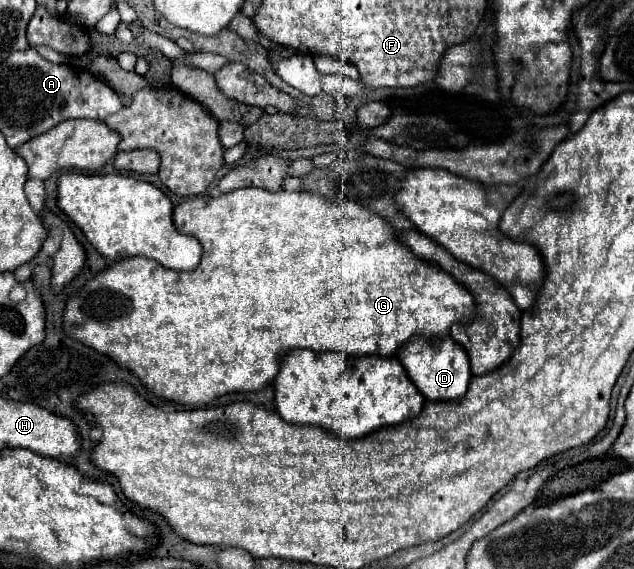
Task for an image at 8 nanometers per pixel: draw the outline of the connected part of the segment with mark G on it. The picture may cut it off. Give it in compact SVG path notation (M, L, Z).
M241 188L241 190L221 194L217 198L211 198L211 196L185 198L181 204L175 206L173 220L179 232L195 236L203 246L203 260L193 272L187 272L187 274L171 272L163 268L161 264L143 257L121 260L113 264L109 270L103 270L91 282L87 282L67 302L65 320L63 320L65 332L69 336L95 348L101 354L111 356L115 362L123 364L135 376L139 376L147 388L151 388L157 396L165 400L201 406L201 404L207 404L211 398L223 396L229 392L261 390L263 386L271 384L273 378L277 376L281 358L285 358L295 348L307 348L307 350L317 350L317 352L337 350L337 352L345 352L351 356L375 354L381 358L391 358L413 336L423 336L427 340L441 340L449 336L449 328L453 328L453 324L469 324L469 320L473 320L473 296L441 266L415 256L411 248L401 242L397 230L389 224L387 218L377 216L375 212L369 212L367 208L361 208L361 204L353 200L331 202L311 192L287 192L287 190L269 192L263 188Z

